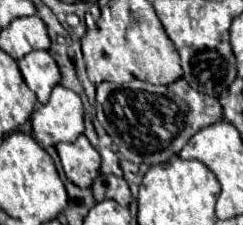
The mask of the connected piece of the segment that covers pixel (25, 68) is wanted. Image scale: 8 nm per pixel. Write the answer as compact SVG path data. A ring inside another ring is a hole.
M33 51L25 55L23 59L17 61L25 83L29 85L31 91L35 91L39 103L45 103L49 99L49 93L53 91L55 85L61 81L59 67L51 53L47 51Z

